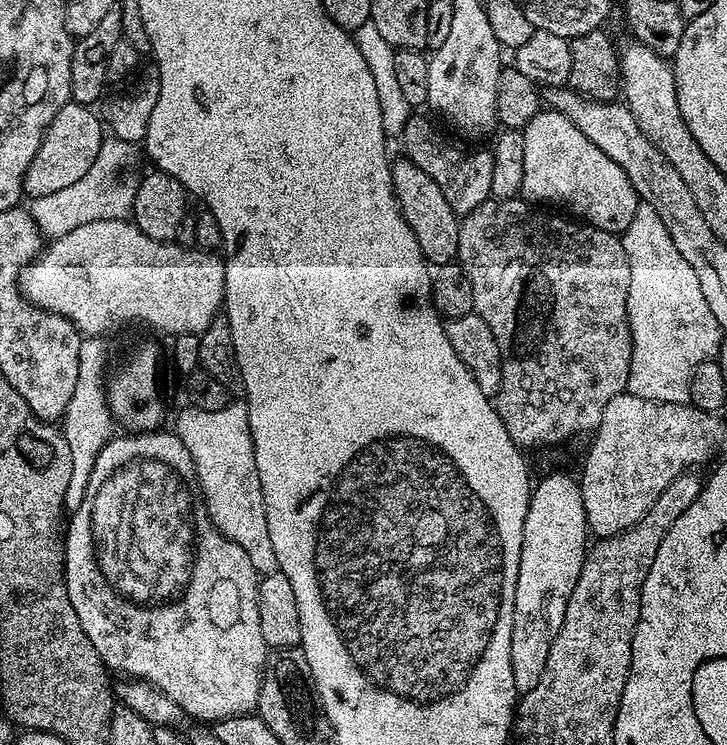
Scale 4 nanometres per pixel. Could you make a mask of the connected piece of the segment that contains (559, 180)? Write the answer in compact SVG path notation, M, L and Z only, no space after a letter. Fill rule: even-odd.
M538 111L522 131L522 192L529 201L545 200L552 204L557 200L562 207L569 208L564 210L583 223L617 234L626 231L642 201L634 186L630 186L630 178L622 174L622 166L618 166L618 162L606 158L606 154L602 154L602 150L598 150L598 146L594 146L594 142L590 142L590 138L586 138L582 130L578 130L578 126L574 126L574 122L570 122L570 118L560 112Z

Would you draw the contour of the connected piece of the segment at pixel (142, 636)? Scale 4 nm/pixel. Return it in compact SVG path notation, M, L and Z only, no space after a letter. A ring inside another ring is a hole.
M153 430L150 432L133 432L113 435L107 444L100 447L100 452L91 461L92 468L88 472L88 484L82 489L84 501L76 508L72 521L67 521L64 536L64 585L68 591L74 612L82 622L82 630L86 630L86 638L98 650L102 662L109 673L125 672L125 677L151 684L153 688L165 692L171 700L178 702L185 717L196 722L219 722L231 716L246 716L256 708L260 697L260 683L264 677L264 663L268 660L269 646L262 638L262 626L258 622L258 574L250 562L250 554L238 546L238 542L230 542L216 528L215 522L208 517L208 507L204 505L196 482L194 462L190 458L190 450L175 431Z

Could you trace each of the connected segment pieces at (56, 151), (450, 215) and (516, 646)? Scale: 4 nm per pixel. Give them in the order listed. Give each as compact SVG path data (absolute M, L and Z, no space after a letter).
M69 102L50 122L44 132L44 141L38 146L38 152L30 162L24 175L23 195L28 198L55 194L65 186L74 186L90 170L94 158L98 158L98 150L104 145L106 129L101 117L92 113L87 104Z
M407 158L393 159L392 185L400 212L406 218L406 226L414 230L414 238L418 238L418 246L429 265L439 266L451 264L458 257L458 234L460 233L461 217L446 202L446 194L438 190L438 182L425 174L414 162Z
M552 472L549 476L544 476L540 481L535 481L528 498L528 513L526 514L526 526L524 527L524 541L522 542L522 554L518 562L518 582L516 583L516 593L514 594L514 626L510 630L510 666L514 670L514 686L517 693L523 694L534 690L538 686L538 678L542 678L542 670L546 666L546 658L550 654L550 648L554 638L558 638L558 630L562 630L562 622L566 618L566 602L570 602L570 594L578 582L578 574L582 574L585 555L590 547L590 533L588 530L588 519L586 510L582 502L580 493L580 482L575 475L567 476L564 472Z

